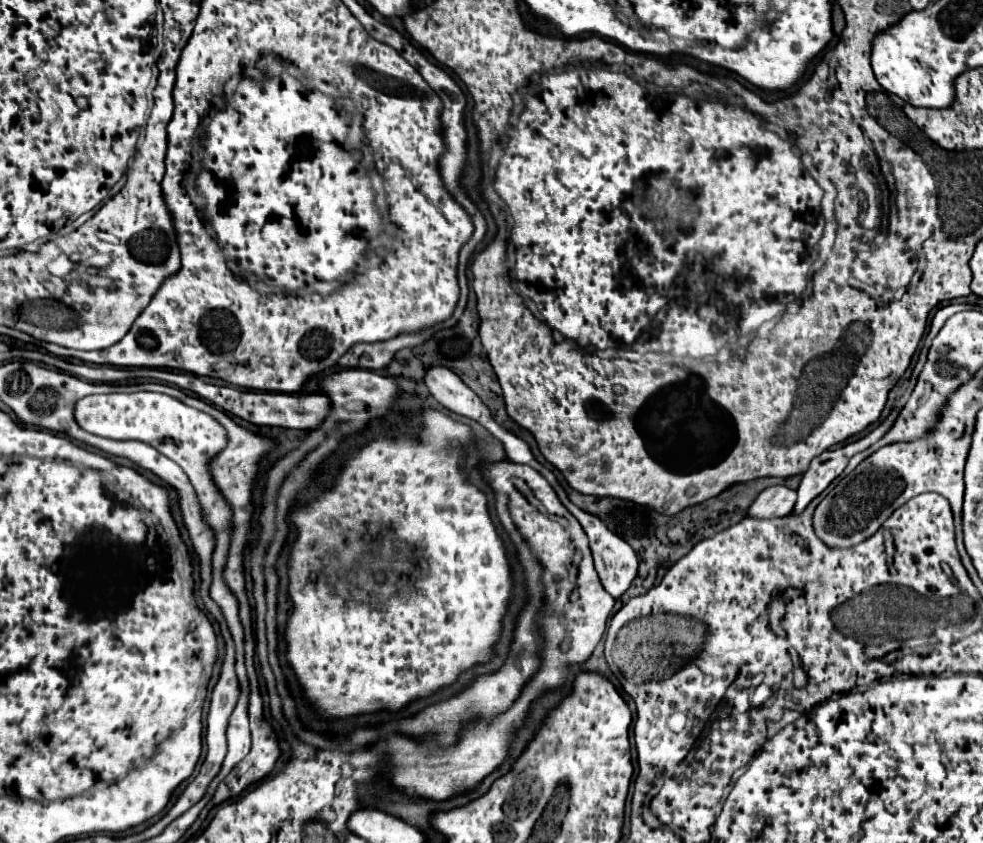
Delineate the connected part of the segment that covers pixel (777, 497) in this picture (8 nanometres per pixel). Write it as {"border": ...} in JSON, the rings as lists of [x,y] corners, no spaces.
{"border":[[[785,485],[771,486],[749,507],[749,515],[759,518],[781,517],[793,509],[795,501],[797,501],[795,489],[789,489]]]}

